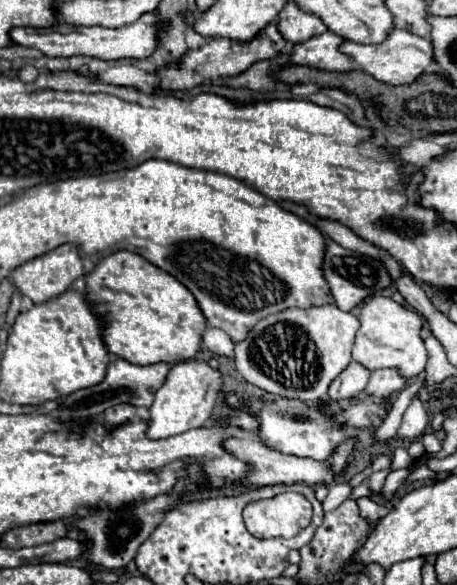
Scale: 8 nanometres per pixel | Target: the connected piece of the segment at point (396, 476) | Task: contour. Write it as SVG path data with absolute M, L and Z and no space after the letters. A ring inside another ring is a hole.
M408 466L408 468L404 468L404 470L396 470L396 472L388 474L388 478L386 478L386 482L384 482L384 488L382 488L382 494L388 496L388 498L392 498L392 496L396 494L398 486L402 484L402 480L404 480L412 470L414 470L414 466Z

